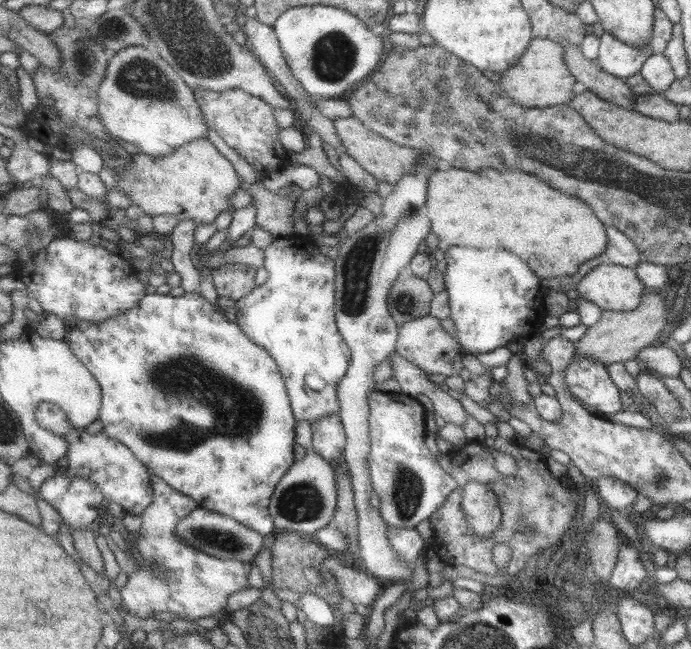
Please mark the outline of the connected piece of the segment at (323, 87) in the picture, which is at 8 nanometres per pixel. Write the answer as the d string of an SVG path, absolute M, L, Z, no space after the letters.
M297 6L283 13L273 25L293 75L315 97L339 99L341 94L347 95L377 66L383 54L381 36L375 36L343 7Z

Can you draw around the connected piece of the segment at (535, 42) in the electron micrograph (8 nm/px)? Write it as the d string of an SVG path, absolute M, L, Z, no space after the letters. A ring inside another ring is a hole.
M534 37L519 60L499 74L498 85L503 92L525 108L540 108L568 103L576 80L563 62L563 47L548 39Z

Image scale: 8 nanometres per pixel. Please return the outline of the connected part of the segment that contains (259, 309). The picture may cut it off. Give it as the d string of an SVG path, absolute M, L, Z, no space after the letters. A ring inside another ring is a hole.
M311 235L278 237L265 250L264 268L269 272L269 277L265 283L256 286L249 296L235 302L237 322L249 338L267 349L279 363L282 376L287 378L286 386L295 417L312 426L321 418L339 414L342 410L338 389L350 366L350 347L344 342L342 331L338 327L336 260L321 254ZM309 374L319 374L327 382L327 388L313 390L307 384Z

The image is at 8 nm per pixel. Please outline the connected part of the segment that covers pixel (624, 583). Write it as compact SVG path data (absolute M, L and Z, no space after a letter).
M621 539L615 566L608 578L609 586L623 591L633 590L646 577L645 568L639 559L639 552L627 539Z

